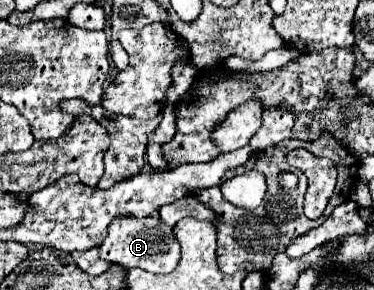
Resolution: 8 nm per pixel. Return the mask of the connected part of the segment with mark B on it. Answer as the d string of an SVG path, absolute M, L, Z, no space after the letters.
M147 216L147 218L115 218L109 226L107 238L99 246L99 256L101 260L107 260L111 264L119 264L123 268L141 268L145 272L155 272L155 274L169 274L175 270L181 250L177 244L177 238L171 234L171 228L157 218L157 216Z

